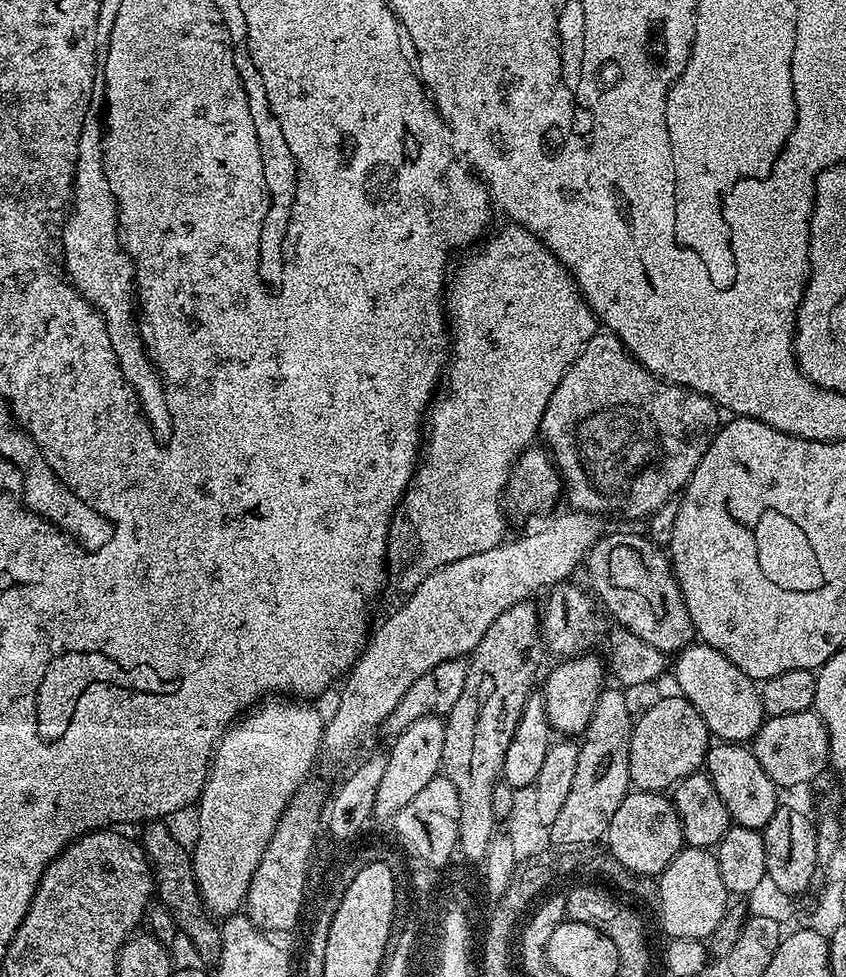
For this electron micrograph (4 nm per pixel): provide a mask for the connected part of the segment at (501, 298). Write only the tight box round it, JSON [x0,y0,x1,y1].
[430,222,598,453]

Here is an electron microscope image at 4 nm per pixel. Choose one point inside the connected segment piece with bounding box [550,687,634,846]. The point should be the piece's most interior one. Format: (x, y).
(603, 781)

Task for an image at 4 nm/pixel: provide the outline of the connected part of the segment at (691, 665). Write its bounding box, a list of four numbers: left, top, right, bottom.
[674,642,766,742]

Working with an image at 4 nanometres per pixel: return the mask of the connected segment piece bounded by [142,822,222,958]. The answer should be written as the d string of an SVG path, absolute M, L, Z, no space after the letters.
M145 823L143 825L144 837L142 837L144 853L147 854L154 873L154 888L158 893L159 901L164 902L169 907L179 931L193 940L194 946L197 947L203 957L219 957L222 949L220 944L222 928L210 915L204 903L204 898L200 895L200 886L196 882L193 857L190 855L189 849L187 852L176 841L175 834L164 824L167 823Z

